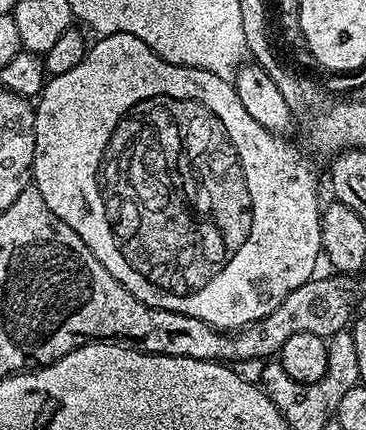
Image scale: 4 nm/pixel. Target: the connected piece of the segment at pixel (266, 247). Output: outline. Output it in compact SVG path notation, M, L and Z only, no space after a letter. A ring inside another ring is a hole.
M103 34L97 41L95 46L93 43L87 49L84 60L80 60L80 64L76 64L76 68L71 68L70 71L63 74L53 75L37 99L34 106L33 189L38 190L40 196L44 196L44 204L48 204L48 208L52 208L52 212L56 212L56 216L60 216L60 220L64 220L64 224L68 224L68 228L72 228L72 232L76 232L76 236L80 236L80 240L84 240L84 244L88 244L92 256L96 256L96 260L100 260L100 264L104 264L104 268L108 268L108 272L112 272L112 276L116 276L116 280L120 280L120 284L124 284L124 288L128 288L128 292L132 292L132 296L136 296L136 300L140 300L152 308L196 316L207 322L209 326L215 326L217 330L223 332L233 332L241 330L244 326L254 325L264 316L268 316L268 312L275 310L286 299L288 292L300 288L300 284L309 282L311 278L315 277L317 270L314 269L317 268L318 258L320 262L322 254L322 215L320 205L318 206L318 178L314 175L309 160L302 158L303 151L301 149L298 151L292 143L285 142L287 140L285 137L273 134L268 128L256 124L256 120L252 120L252 116L248 116L248 112L244 112L244 104L240 104L240 96L236 96L233 85L227 79L216 76L212 72L204 72L200 68L172 64L161 58L156 52L152 52L152 48L148 48L148 44L144 44L144 40L136 40L136 36L131 34Z

